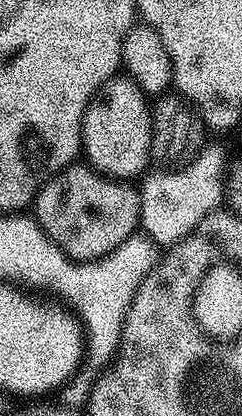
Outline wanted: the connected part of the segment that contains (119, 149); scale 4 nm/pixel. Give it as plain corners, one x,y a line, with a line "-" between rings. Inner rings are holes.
125,75
109,77
82,116
82,148
93,168
107,177
134,179
147,172
151,164
152,105
148,94
-
147,101
147,102
146,102
-
87,157
87,158
86,158
-
138,173
138,174
137,174

